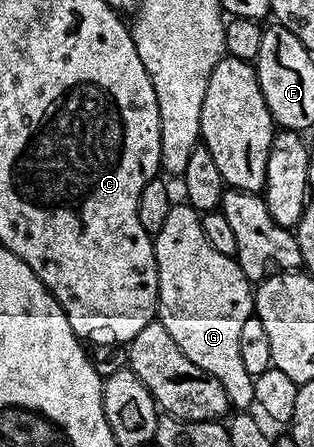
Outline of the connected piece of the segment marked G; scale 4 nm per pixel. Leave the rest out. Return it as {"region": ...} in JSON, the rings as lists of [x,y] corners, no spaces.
{"region":[[[174,203],[162,231],[154,235],[160,292],[158,320],[190,363],[222,383],[229,406],[244,411],[254,402],[254,379],[242,367],[238,342],[246,319],[254,315],[254,285],[246,279],[235,257],[221,255],[206,240],[200,219],[201,214],[191,205]]]}

